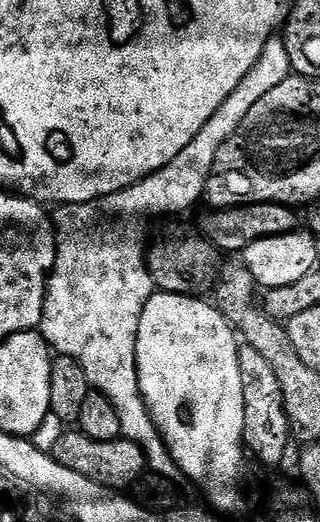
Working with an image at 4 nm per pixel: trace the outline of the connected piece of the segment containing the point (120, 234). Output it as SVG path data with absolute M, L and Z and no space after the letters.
M283 37L271 38L246 80L226 96L226 104L210 116L202 132L198 132L198 136L194 136L194 140L190 140L190 144L186 144L186 148L182 148L166 168L99 201L60 204L55 207L56 214L54 210L56 263L46 278L44 319L38 329L57 355L73 358L82 364L89 387L104 394L117 410L123 437L142 447L151 473L160 474L177 484L185 481L185 474L164 443L155 419L148 413L136 367L138 324L154 292L154 283L148 270L145 247L136 246L135 218L180 214L196 201L199 203L222 144L238 132L250 108L254 108L266 92L278 88L278 84L292 73L290 52L286 52Z

